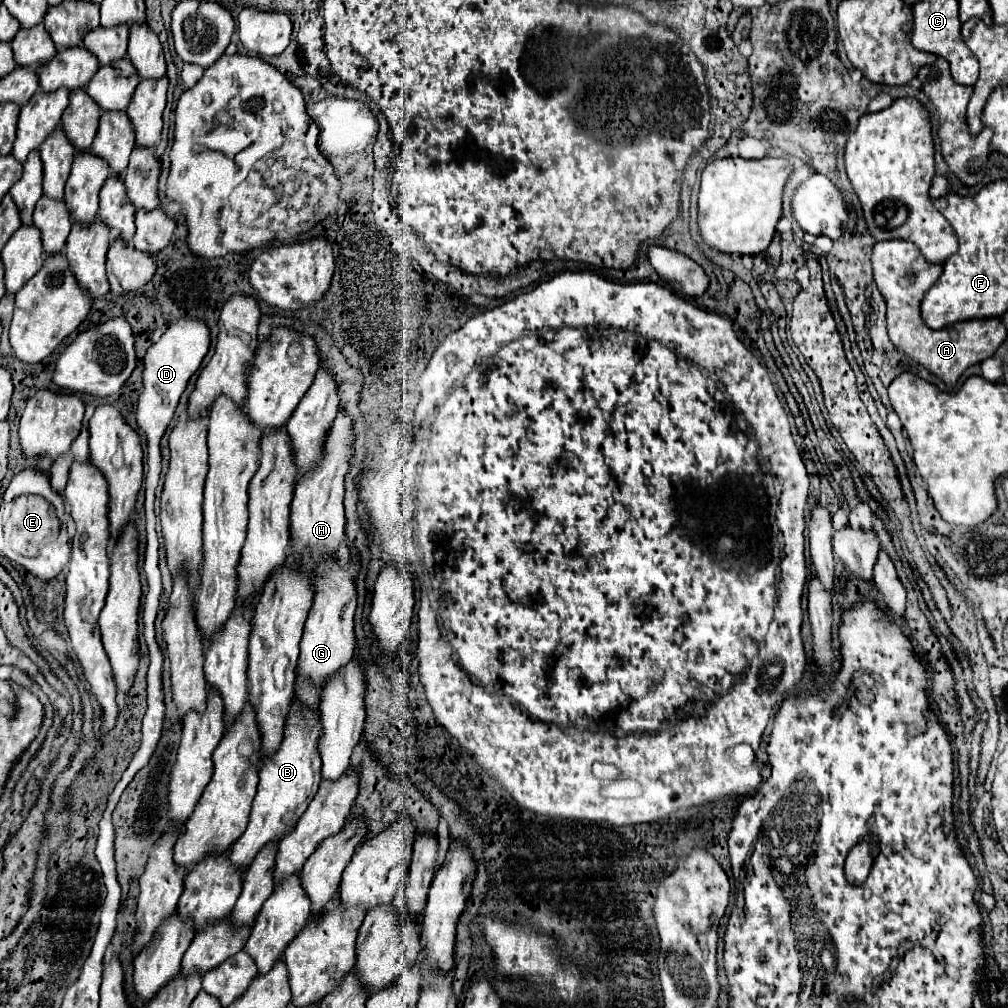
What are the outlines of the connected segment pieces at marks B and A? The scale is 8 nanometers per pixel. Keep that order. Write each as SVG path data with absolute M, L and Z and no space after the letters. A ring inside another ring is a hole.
M297 698L291 702L291 708L293 710L289 710L289 716L285 718L283 740L279 748L263 760L267 764L263 764L259 772L259 788L253 800L247 830L231 848L231 860L243 868L253 862L257 852L267 842L283 838L295 828L297 820L307 810L321 784L321 758L317 756L317 740L321 740L321 712L305 708Z
M885 240L877 242L873 248L873 276L877 288L885 296L887 302L887 332L891 342L907 356L917 360L929 372L939 376L949 390L957 386L961 374L981 360L995 354L999 344L1005 342L1005 324L1001 316L981 318L981 320L965 320L951 324L943 330L931 330L921 318L921 300L925 292L937 282L943 272L943 264L929 264L925 256L921 256L915 244L909 240Z

